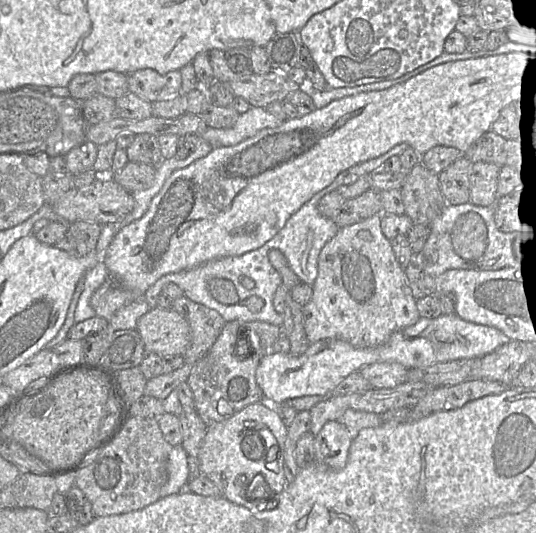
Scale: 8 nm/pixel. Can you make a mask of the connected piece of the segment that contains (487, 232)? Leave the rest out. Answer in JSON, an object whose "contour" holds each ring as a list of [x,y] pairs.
{"contour":[[[472,203],[446,205],[431,222],[430,235],[423,249],[413,255],[412,263],[437,278],[447,270],[500,270],[513,268],[510,234],[500,232],[494,220],[494,208]]]}

